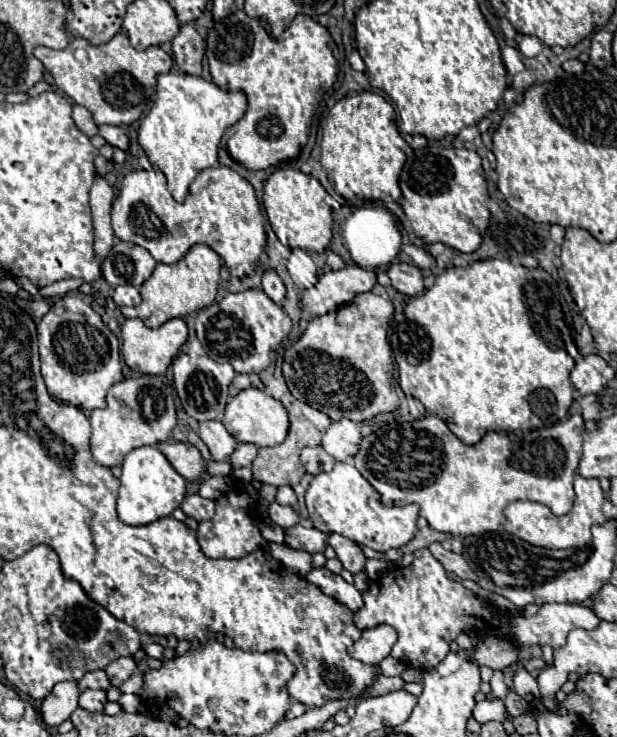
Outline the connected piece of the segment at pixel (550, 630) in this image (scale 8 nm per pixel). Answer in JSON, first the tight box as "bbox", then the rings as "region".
{"bbox":[353,550,601,702],"region":[[[429,550],[413,552],[413,562],[407,568],[395,568],[379,580],[371,582],[367,592],[363,594],[363,600],[363,608],[353,614],[359,630],[375,628],[379,624],[393,626],[399,638],[393,644],[391,656],[419,670],[435,668],[449,654],[449,644],[455,642],[455,638],[467,630],[477,628],[491,636],[511,640],[517,648],[519,658],[513,664],[517,668],[513,674],[513,682],[517,694],[527,702],[539,698],[537,680],[523,668],[523,664],[531,660],[531,646],[547,644],[551,648],[561,648],[571,630],[593,630],[601,622],[597,614],[583,604],[543,604],[535,616],[527,618],[523,614],[517,614],[509,618],[509,614],[501,612],[489,598],[465,588],[457,580],[451,580],[443,566],[439,566],[439,562],[431,558]]]}

